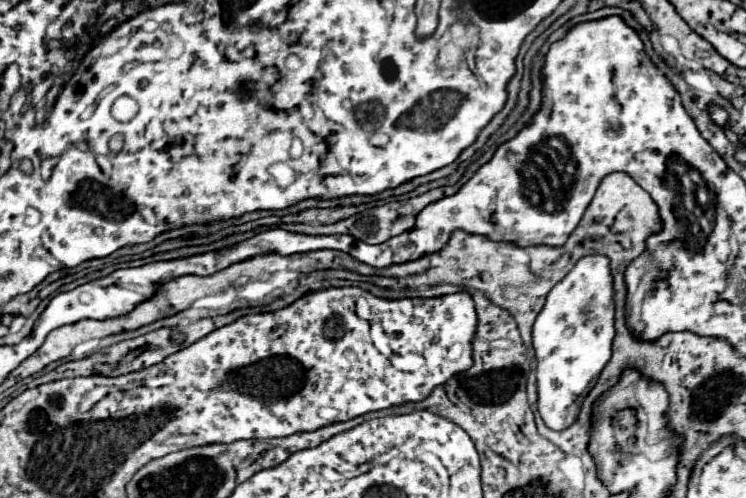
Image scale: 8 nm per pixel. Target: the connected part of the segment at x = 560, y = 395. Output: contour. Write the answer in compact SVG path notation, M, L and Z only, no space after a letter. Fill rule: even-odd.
M603 254L585 256L551 288L543 310L533 324L533 348L537 358L539 414L547 428L569 428L581 410L581 402L597 384L605 362L611 358L615 338L615 304L611 262Z

